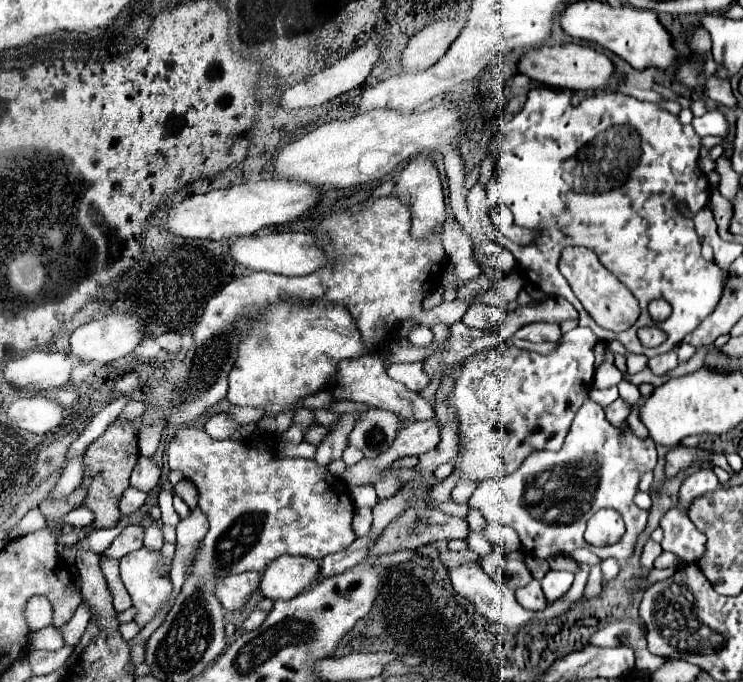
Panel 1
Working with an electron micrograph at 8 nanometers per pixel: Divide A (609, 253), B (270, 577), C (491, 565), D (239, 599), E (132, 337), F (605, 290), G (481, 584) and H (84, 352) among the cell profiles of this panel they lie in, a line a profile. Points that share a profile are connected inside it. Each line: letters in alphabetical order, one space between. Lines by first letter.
A
B
C
D
E H
F
G

